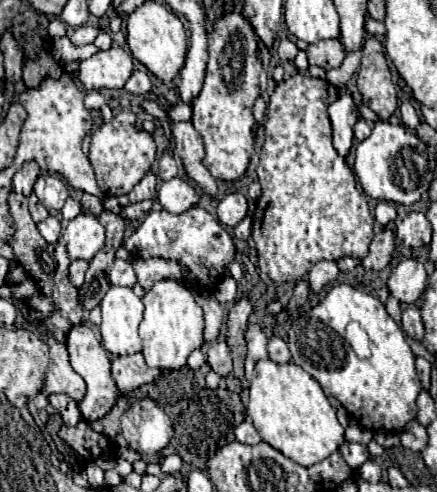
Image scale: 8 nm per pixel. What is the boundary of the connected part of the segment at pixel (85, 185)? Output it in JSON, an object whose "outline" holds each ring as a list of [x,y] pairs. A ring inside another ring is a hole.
{"outline":[[[64,73],[58,81],[46,79],[38,89],[28,89],[18,97],[20,105],[28,111],[28,119],[20,135],[20,165],[36,161],[40,169],[48,173],[60,173],[74,189],[82,189],[96,197],[104,197],[94,179],[94,169],[88,157],[82,153],[82,139],[92,129],[92,117],[84,107],[84,91],[76,85],[70,73]]]}

